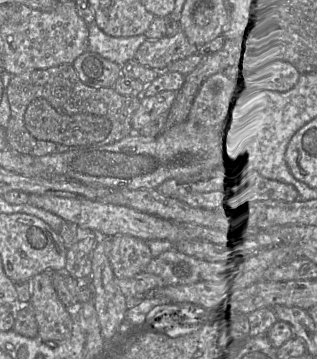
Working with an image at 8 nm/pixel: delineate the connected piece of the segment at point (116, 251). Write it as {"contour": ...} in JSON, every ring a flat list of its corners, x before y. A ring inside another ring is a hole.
{"contour":[[127,234,108,238,108,254,116,278,135,276,153,258,148,241]]}

